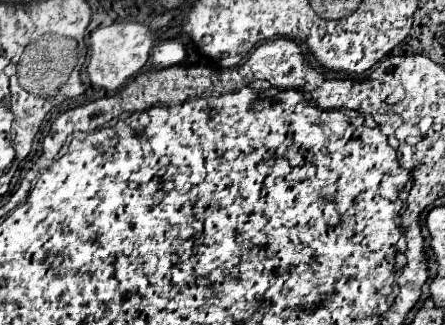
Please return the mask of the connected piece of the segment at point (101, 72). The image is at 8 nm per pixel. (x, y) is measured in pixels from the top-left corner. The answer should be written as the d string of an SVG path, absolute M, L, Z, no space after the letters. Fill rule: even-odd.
M114 23L108 27L96 29L90 37L92 55L90 55L90 63L86 67L90 83L96 87L102 87L106 91L116 91L118 87L122 87L124 81L128 77L132 77L136 71L140 71L144 67L144 63L148 61L152 41L154 39L152 39L150 31L140 23Z

